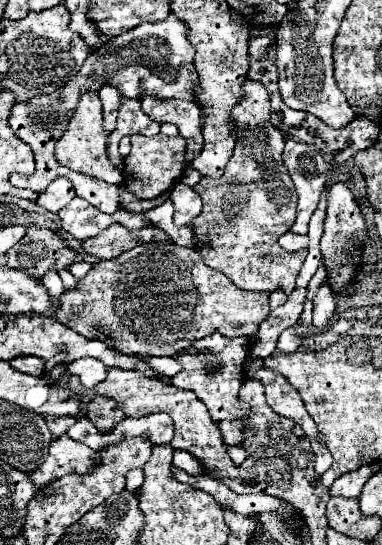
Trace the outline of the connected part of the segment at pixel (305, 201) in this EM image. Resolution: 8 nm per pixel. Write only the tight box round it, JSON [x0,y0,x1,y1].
[282,139,328,233]

